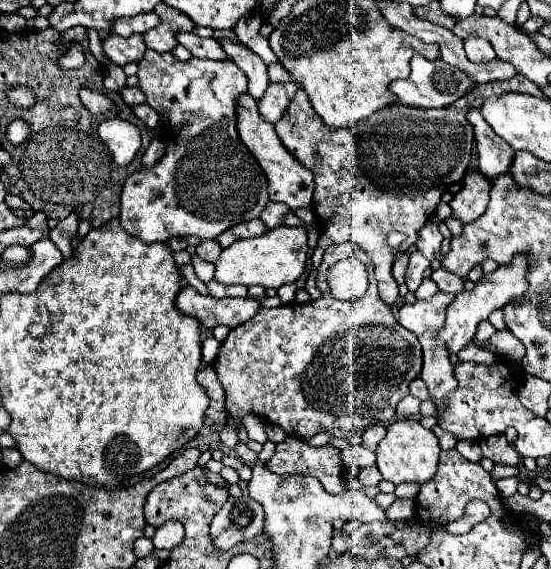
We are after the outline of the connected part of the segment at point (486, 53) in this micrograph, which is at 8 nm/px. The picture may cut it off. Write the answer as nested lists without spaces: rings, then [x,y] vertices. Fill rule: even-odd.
[[[469,37],[465,41],[465,53],[467,53],[467,59],[473,61],[473,63],[487,63],[495,57],[495,51],[491,49],[491,43],[483,41],[483,39],[477,39],[477,37]]]

